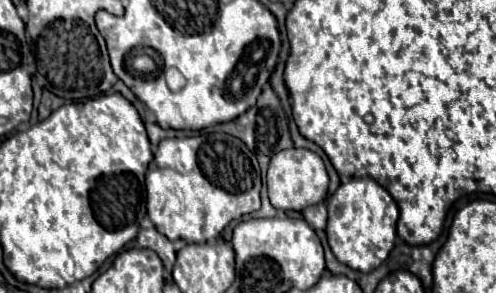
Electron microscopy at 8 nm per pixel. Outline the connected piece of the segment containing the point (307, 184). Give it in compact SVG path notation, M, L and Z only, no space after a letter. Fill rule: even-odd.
M292 147L292 149L286 149L286 151L272 155L268 175L266 175L266 185L268 185L270 203L276 209L302 211L310 205L324 201L326 191L328 191L328 175L326 175L324 161L314 151Z

